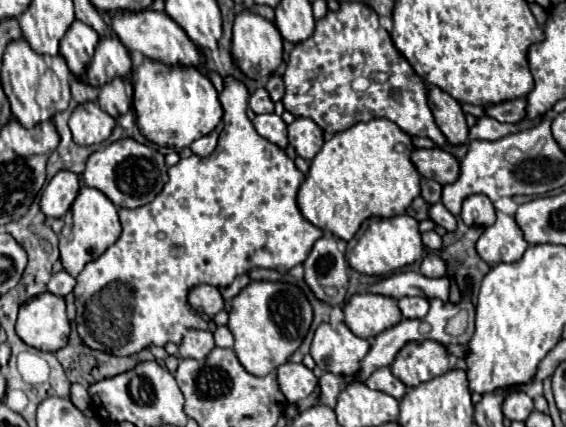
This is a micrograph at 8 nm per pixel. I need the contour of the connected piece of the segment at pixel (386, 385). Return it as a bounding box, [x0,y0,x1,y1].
[366,367,406,401]

